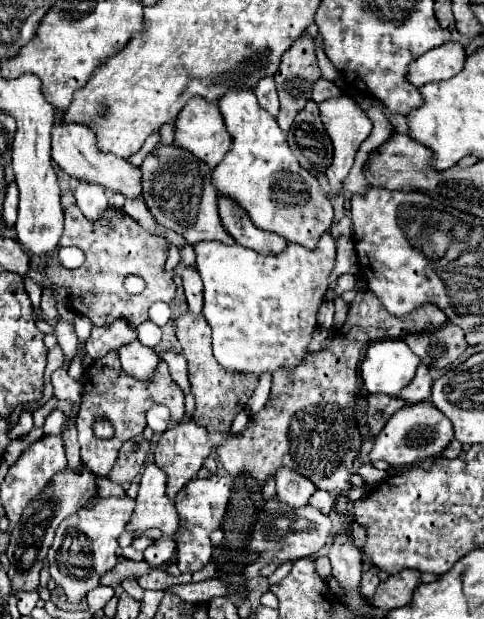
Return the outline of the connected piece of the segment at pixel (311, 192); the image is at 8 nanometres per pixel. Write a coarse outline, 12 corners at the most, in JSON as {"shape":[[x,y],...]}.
{"shape":[[255,93],[219,99],[213,169],[255,227],[313,249],[333,223],[317,179]]}

